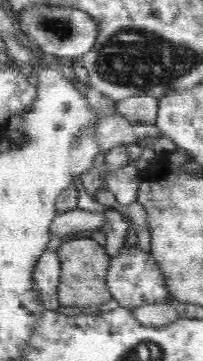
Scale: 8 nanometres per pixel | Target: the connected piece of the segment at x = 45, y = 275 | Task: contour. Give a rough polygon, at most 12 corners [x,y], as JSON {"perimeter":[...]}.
{"perimeter":[[46,250],[35,265],[34,285],[46,309],[59,305],[61,261]]}

